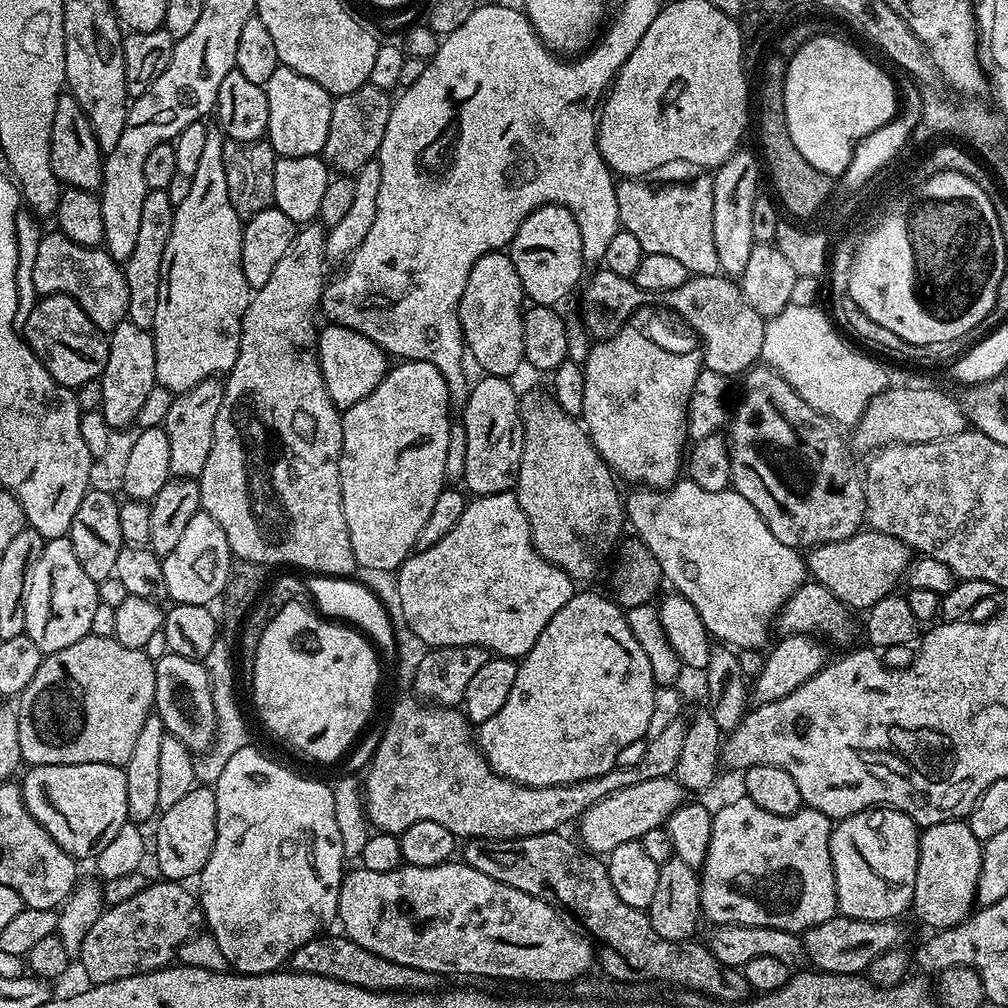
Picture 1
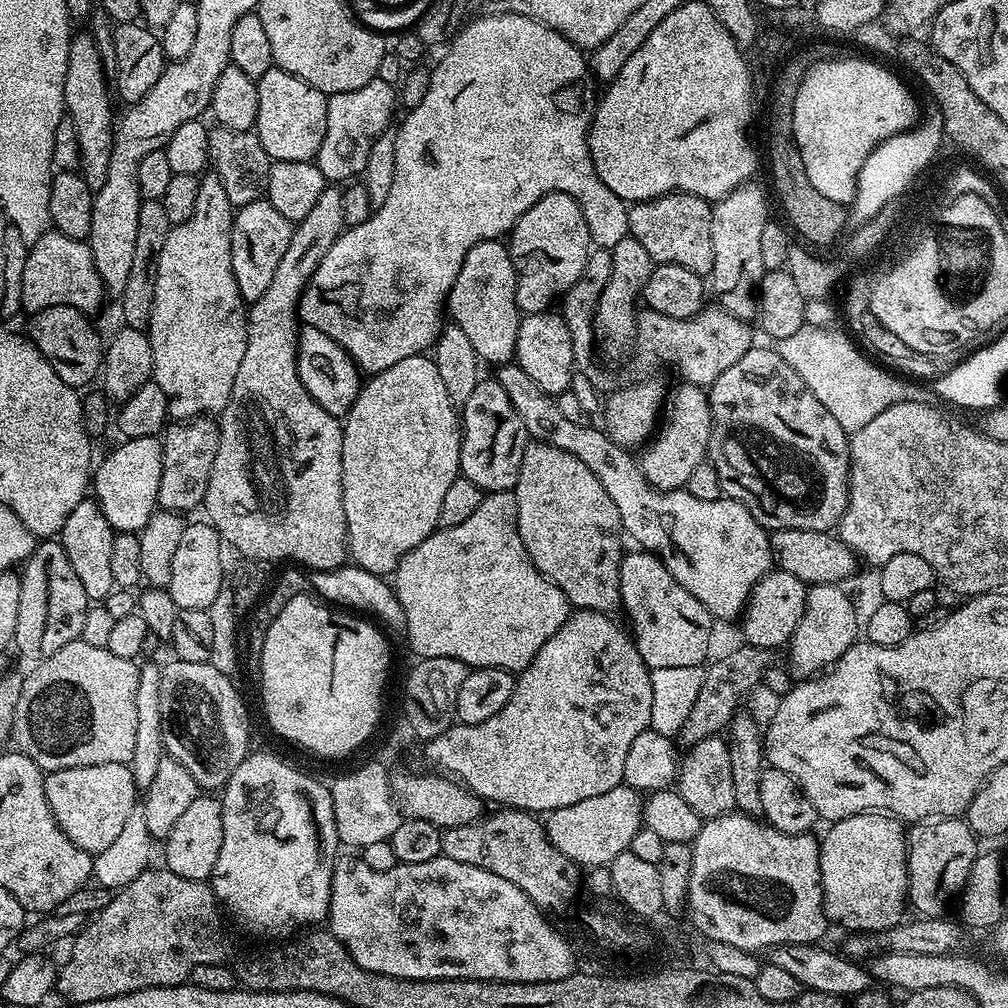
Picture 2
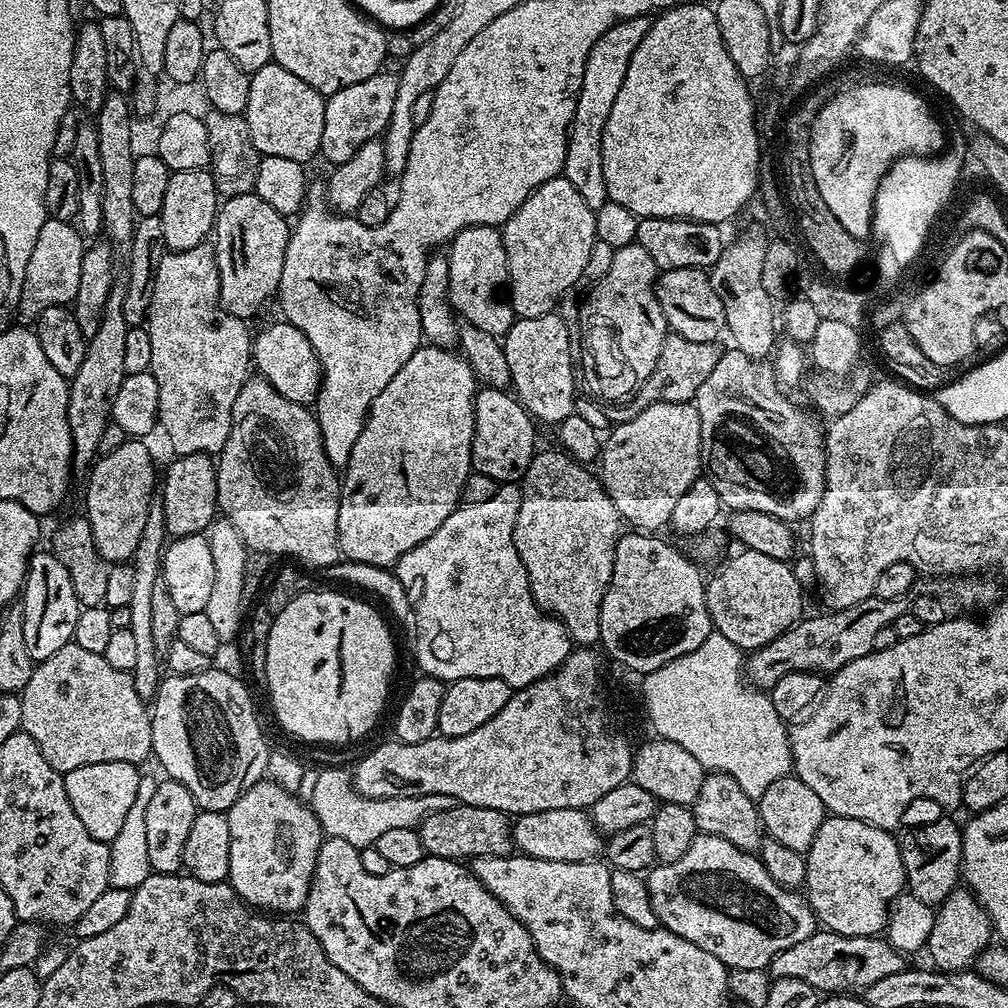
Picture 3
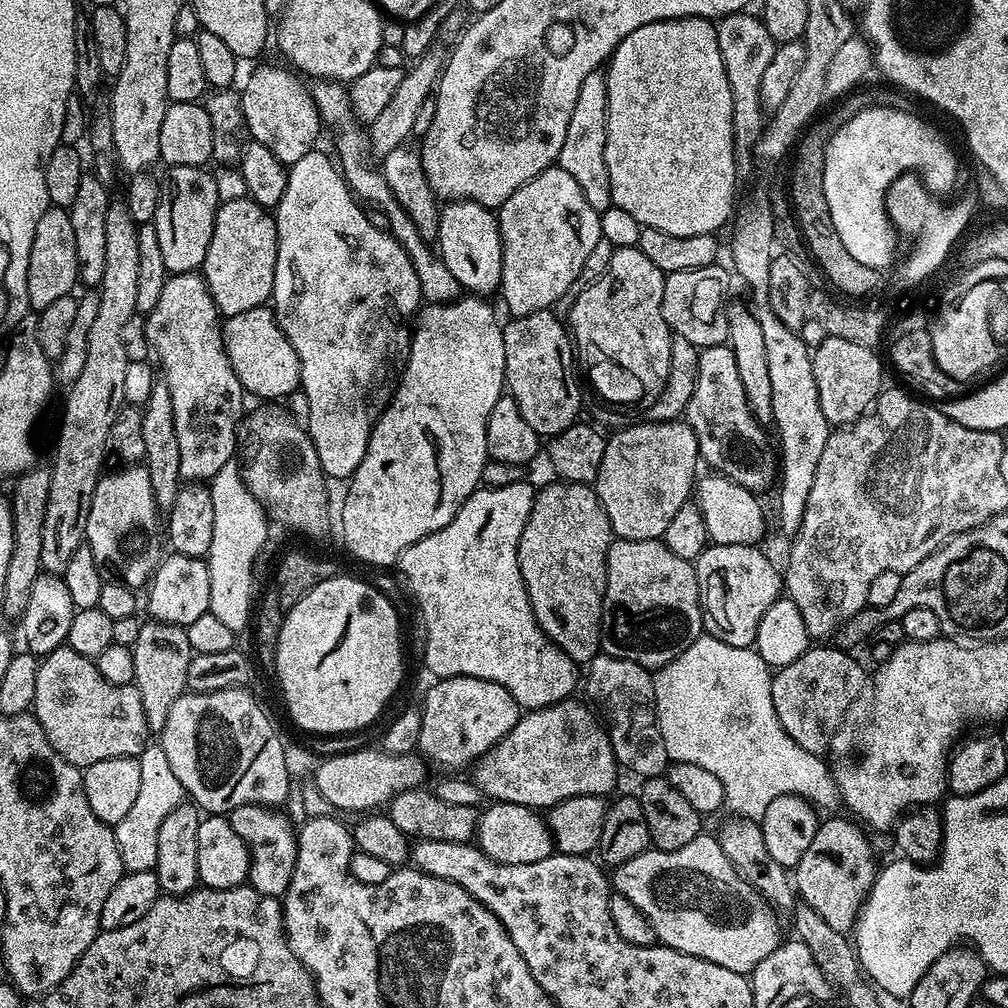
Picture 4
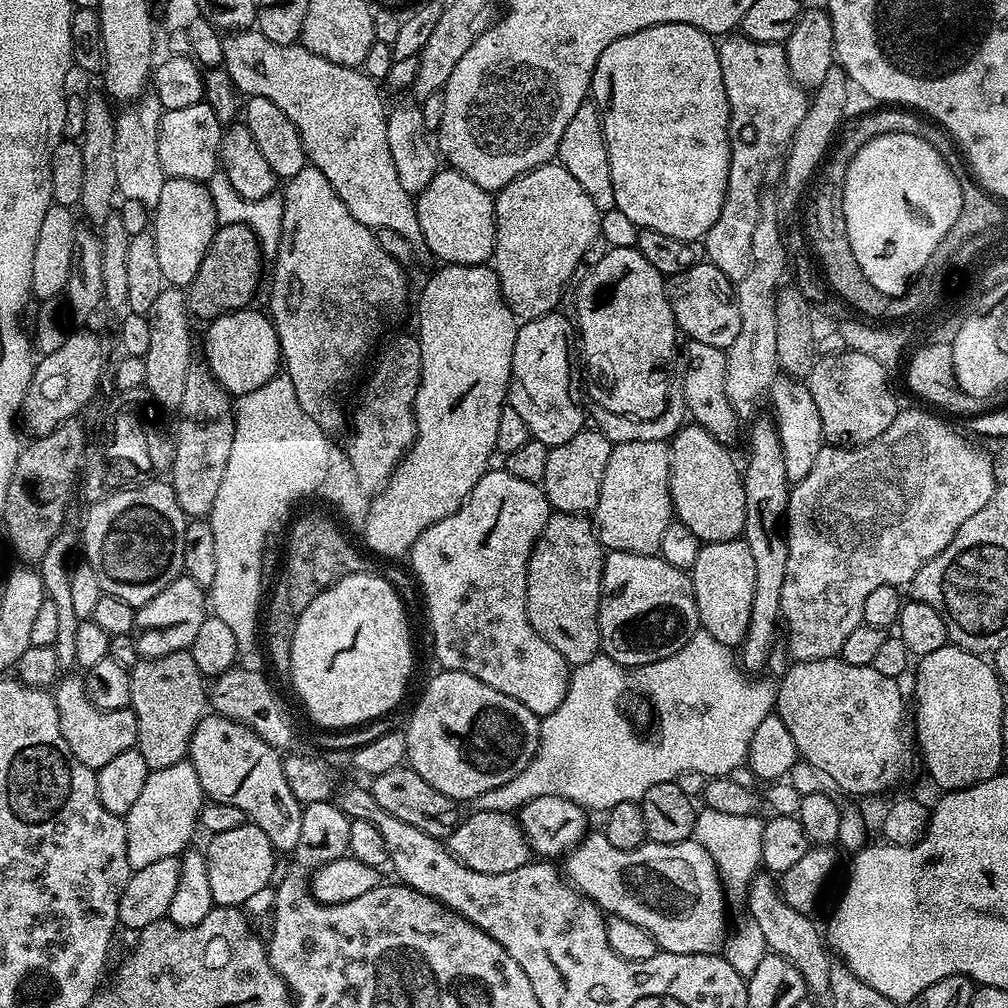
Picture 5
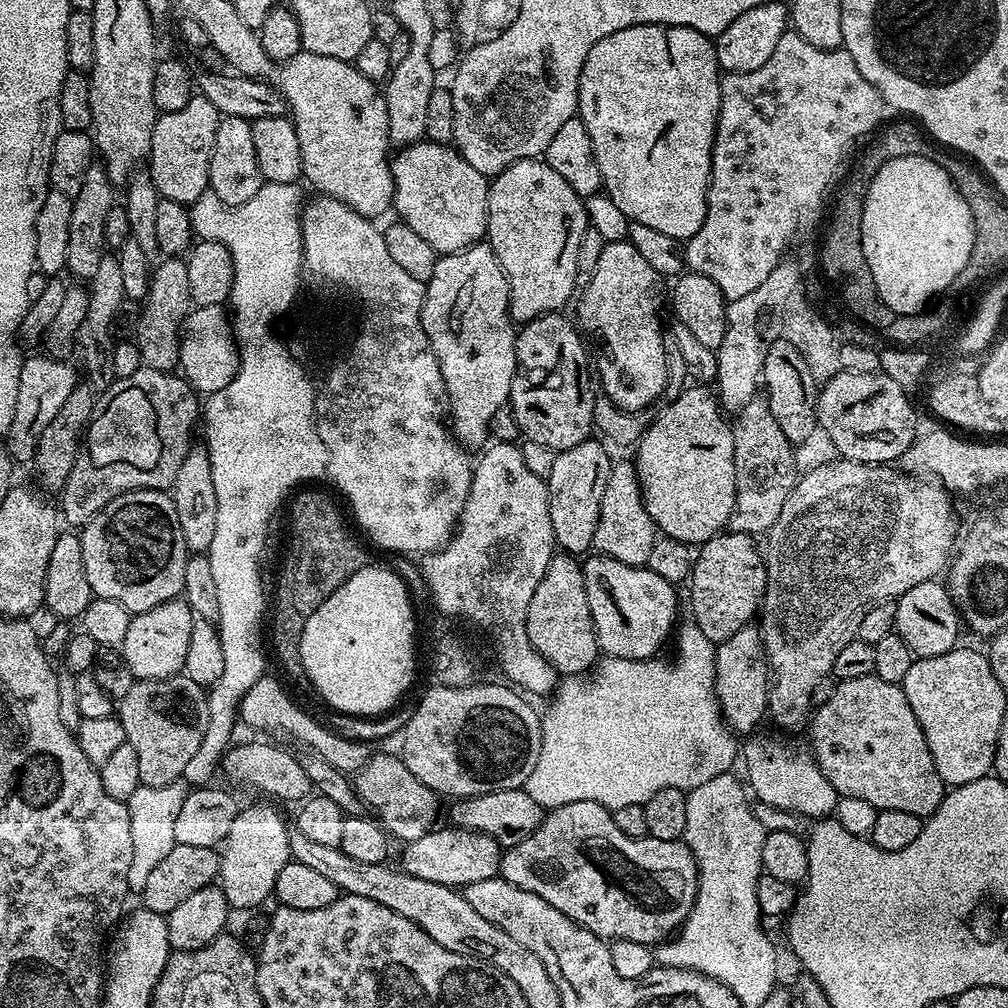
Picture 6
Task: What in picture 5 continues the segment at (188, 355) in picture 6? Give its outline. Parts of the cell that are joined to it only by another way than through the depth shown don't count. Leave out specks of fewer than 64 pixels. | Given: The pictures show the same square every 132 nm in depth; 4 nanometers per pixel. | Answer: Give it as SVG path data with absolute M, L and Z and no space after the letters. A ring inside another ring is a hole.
M255 307L240 308L237 312L227 312L218 318L207 321L204 332L204 360L207 371L212 373L216 381L223 386L225 392L231 392L233 397L250 394L250 390L258 390L270 378L274 378L282 368L280 343L276 328L271 319L263 311L255 312Z

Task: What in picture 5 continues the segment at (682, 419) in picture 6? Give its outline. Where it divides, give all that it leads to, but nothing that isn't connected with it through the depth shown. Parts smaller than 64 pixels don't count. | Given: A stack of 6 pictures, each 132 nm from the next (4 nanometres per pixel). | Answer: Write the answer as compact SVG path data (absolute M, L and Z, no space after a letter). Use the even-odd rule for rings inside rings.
M695 422L684 427L670 441L670 478L675 519L681 520L704 544L737 539L746 522L746 494L741 469L736 469L727 447L719 444Z

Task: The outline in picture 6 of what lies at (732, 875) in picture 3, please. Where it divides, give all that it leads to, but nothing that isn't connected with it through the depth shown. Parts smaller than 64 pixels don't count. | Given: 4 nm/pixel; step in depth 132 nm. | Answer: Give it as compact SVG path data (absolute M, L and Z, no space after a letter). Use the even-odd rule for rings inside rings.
M570 802L566 806L558 806L551 809L538 826L538 830L534 830L526 838L522 838L522 842L518 842L513 848L507 849L501 855L500 876L506 882L510 882L522 890L533 892L542 898L546 898L546 902L550 902L550 906L554 906L554 910L562 910L562 914L566 914L566 918L578 922L586 930L590 930L595 936L600 936L606 942L629 940L630 942L642 942L649 946L656 946L661 942L667 941L679 929L694 906L694 898L698 890L696 860L683 839L659 840L649 835L642 838L630 838L626 834L622 834L622 830L618 830L618 825L614 823L612 812L602 807L598 802Z

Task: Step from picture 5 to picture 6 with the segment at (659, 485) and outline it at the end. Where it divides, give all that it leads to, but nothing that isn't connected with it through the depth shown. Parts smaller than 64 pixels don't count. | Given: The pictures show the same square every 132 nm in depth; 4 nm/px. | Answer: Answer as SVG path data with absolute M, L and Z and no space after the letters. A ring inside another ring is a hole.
M613 463L606 491L602 494L602 510L598 514L592 548L601 556L609 556L618 562L626 562L626 566L638 568L647 565L657 535L658 529L646 510L644 496L640 492L635 463Z

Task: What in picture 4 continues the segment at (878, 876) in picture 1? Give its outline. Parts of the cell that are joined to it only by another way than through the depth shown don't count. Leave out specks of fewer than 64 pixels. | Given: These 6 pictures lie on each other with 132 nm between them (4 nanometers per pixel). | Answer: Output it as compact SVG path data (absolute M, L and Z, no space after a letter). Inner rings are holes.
M828 820L825 824L823 821L794 869L794 888L799 899L810 905L822 922L845 934L853 931L856 916L876 881L878 871L878 860L869 844L869 837L863 836L855 828L857 825L848 820Z

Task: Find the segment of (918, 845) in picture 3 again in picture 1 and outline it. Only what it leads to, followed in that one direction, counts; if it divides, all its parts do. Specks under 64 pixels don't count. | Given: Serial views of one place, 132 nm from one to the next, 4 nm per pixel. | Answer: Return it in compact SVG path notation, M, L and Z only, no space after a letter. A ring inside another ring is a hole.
M964 820L938 822L921 831L911 911L922 923L929 924L929 929L953 928L973 915L982 866L981 847L982 841L974 838Z

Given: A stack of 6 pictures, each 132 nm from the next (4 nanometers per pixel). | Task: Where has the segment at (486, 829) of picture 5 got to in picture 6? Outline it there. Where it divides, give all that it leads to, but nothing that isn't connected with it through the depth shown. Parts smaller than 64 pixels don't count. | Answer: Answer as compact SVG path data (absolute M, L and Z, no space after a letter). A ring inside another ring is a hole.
M437 826L422 834L422 838L409 840L403 845L404 853L399 867L414 878L426 878L426 882L438 882L448 888L463 889L470 882L486 882L486 878L500 876L502 846L492 836L472 832L459 826Z

